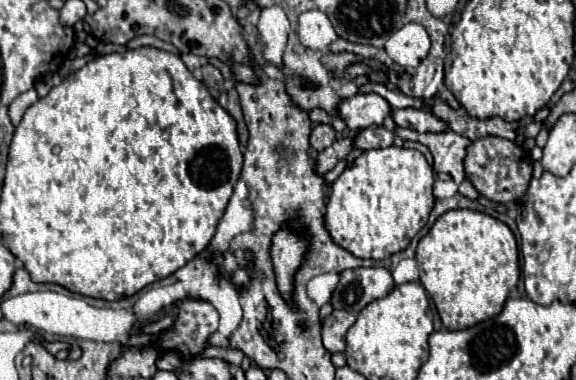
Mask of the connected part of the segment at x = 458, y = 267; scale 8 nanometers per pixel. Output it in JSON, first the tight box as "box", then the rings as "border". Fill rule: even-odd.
{"box":[415,209,521,331],"border":[[[471,209],[443,213],[419,241],[415,259],[419,263],[421,285],[433,297],[443,325],[451,331],[497,317],[521,275],[513,231],[499,219]]]}

